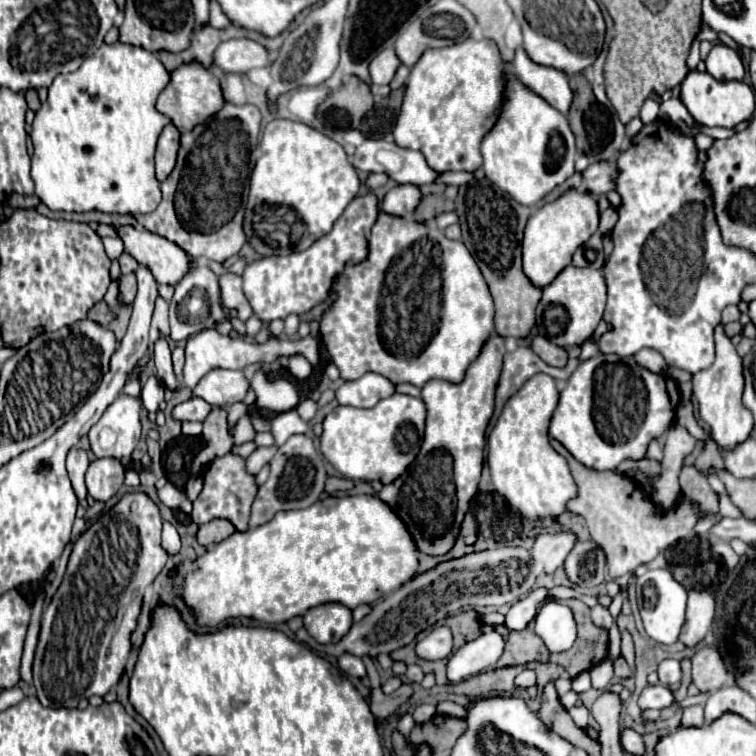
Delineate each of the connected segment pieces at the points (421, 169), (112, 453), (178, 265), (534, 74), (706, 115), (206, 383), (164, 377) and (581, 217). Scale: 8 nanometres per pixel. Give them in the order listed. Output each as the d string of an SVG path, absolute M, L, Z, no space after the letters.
M367 140L355 150L353 166L365 172L385 172L397 184L431 184L439 174L429 170L421 152L399 148L395 142Z
M121 394L89 430L91 450L97 458L121 460L131 456L141 436L141 404L137 398Z
M119 226L119 238L125 242L125 250L135 256L135 260L153 270L159 284L175 286L191 268L191 256L179 248L175 242L159 234L151 234L145 228Z
M519 48L515 54L515 62L513 62L513 74L531 92L545 98L561 114L567 114L571 100L573 100L573 92L569 88L567 76L561 70L535 64L527 56L527 52L523 48Z
M689 72L681 82L681 100L687 106L695 122L703 126L723 126L735 128L739 122L745 122L755 112L755 94L753 88L745 82L717 82L707 72Z
M211 370L201 378L193 394L213 406L231 406L243 402L247 390L249 380L241 370Z
M161 338L155 342L155 366L157 366L157 378L163 382L163 386L171 392L179 392L181 390L181 380L175 376L173 372L173 364L171 364L171 350L167 346L167 340Z
M569 190L559 200L541 206L527 222L523 234L523 272L537 288L549 286L557 274L571 264L575 250L587 242L599 226L599 208L591 194Z

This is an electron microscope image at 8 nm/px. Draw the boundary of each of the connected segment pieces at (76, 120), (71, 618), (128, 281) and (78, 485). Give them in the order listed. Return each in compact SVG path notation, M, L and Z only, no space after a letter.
M123 42L103 44L79 70L59 74L49 86L49 98L35 112L31 128L31 180L35 182L35 196L51 210L63 212L99 210L127 216L153 212L161 202L161 188L153 168L155 144L161 130L171 122L157 112L155 100L167 82L169 72L151 52Z
M127 494L115 508L105 512L79 540L73 544L69 564L55 596L45 606L41 620L39 644L33 660L33 684L37 698L47 708L75 708L81 698L93 694L105 696L125 670L131 652L131 632L137 626L143 592L167 564L161 550L161 514L145 494Z
M123 274L121 276L121 304L127 306L133 302L137 294L137 280L135 280L135 274Z
M73 448L67 454L67 472L71 478L71 486L77 494L79 500L83 500L87 496L87 488L85 488L85 472L89 466L89 456L85 450L81 448Z

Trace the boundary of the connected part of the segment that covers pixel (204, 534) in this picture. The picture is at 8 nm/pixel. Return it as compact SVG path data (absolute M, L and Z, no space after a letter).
M211 520L203 526L199 526L197 542L201 546L211 546L211 544L217 544L217 542L229 538L233 532L235 532L235 526L229 520Z

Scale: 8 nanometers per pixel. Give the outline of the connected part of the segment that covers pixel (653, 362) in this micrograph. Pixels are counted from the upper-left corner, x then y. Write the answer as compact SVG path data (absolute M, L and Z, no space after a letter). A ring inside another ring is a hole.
M643 348L643 350L639 350L639 352L635 354L635 360L637 360L637 364L641 364L641 366L645 366L647 370L653 370L653 372L657 372L657 374L665 374L665 372L667 372L667 362L665 362L665 358L663 358L657 350L653 350L653 348Z

